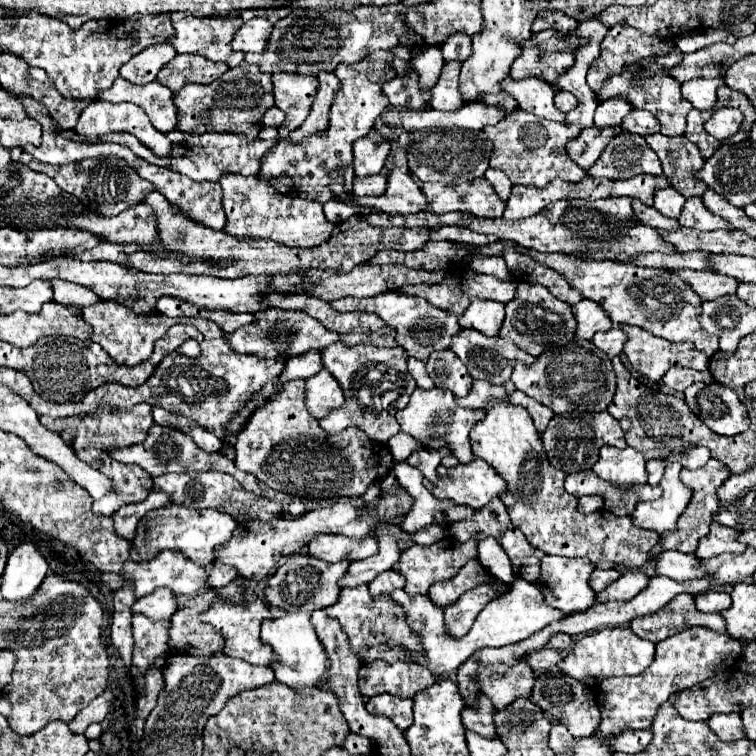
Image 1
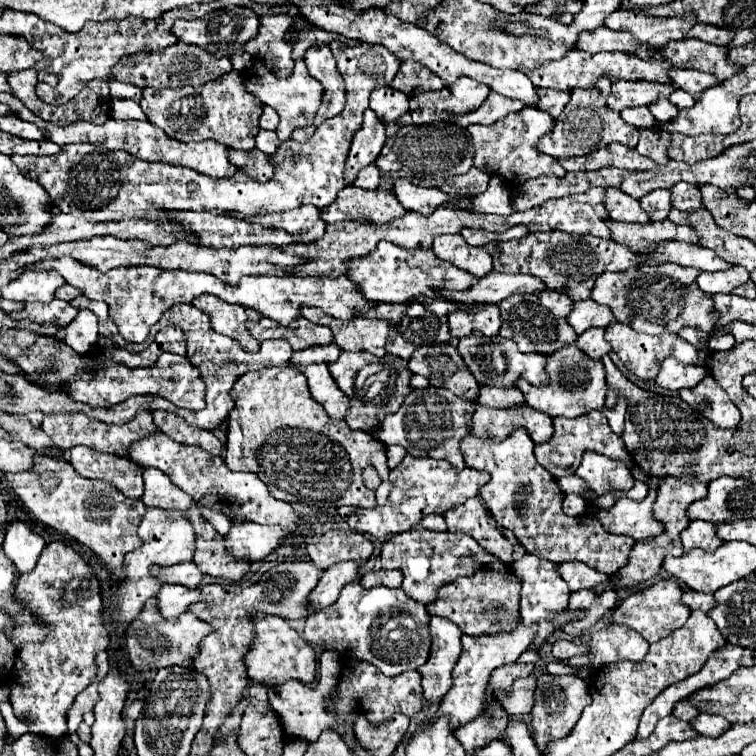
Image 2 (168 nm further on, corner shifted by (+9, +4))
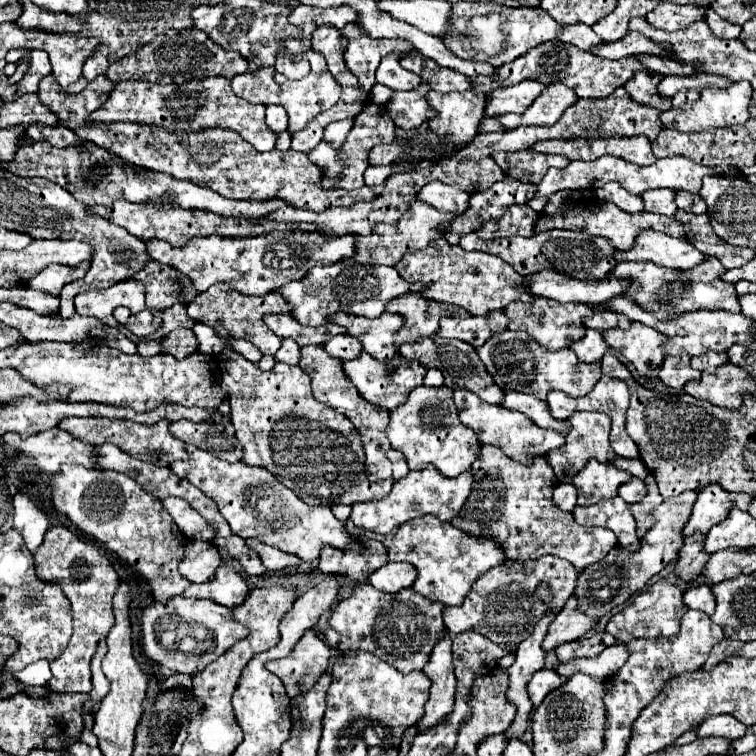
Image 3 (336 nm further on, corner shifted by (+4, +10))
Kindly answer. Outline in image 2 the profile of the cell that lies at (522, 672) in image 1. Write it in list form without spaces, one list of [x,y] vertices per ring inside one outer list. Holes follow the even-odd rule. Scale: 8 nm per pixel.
[[[530,674],[528,678],[516,680],[512,692],[500,696],[500,702],[508,714],[530,714],[534,706],[534,690],[536,690],[536,676]]]

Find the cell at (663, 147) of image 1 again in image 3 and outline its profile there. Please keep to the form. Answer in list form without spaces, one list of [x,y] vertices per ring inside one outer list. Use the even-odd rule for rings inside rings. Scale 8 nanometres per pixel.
[[[679,190],[677,196],[675,196],[675,202],[681,210],[685,212],[693,212],[693,214],[703,214],[707,212],[707,206],[705,206],[705,200],[699,196],[699,194],[693,194],[693,192],[685,192],[685,190]]]

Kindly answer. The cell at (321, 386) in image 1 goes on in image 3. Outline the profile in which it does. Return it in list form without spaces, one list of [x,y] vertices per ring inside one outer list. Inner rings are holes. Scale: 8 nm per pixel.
[[[305,346],[301,348],[301,360],[299,360],[299,368],[305,370],[311,376],[311,386],[313,386],[313,396],[319,398],[319,402],[331,406],[333,410],[345,414],[353,426],[357,428],[357,432],[361,434],[363,446],[365,446],[365,454],[367,454],[367,462],[365,462],[365,472],[369,482],[379,482],[379,480],[387,480],[391,478],[391,462],[385,456],[387,450],[391,448],[389,438],[387,438],[387,424],[389,424],[389,412],[387,410],[379,410],[377,406],[369,404],[359,392],[357,388],[351,384],[351,380],[343,374],[341,368],[341,360],[339,358],[331,358],[323,346]]]

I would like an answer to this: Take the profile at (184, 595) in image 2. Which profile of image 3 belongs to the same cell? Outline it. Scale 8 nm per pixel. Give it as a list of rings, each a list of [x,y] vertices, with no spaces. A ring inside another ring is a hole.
[[[223,564],[217,568],[213,580],[205,584],[189,584],[189,588],[181,596],[195,600],[213,600],[217,604],[233,608],[243,602],[249,590],[251,586],[245,582],[245,578],[233,566]]]

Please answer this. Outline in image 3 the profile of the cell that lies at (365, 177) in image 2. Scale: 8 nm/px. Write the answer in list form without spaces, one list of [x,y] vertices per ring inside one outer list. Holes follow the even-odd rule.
[[[393,164],[393,166],[369,166],[369,168],[365,170],[365,184],[367,184],[369,188],[381,186],[391,172],[399,172],[399,170],[403,170],[403,168],[399,168],[397,164]]]

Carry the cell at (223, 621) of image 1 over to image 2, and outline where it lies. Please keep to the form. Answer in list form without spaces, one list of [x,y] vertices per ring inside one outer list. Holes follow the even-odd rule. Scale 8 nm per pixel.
[[[258,616],[254,620],[254,626],[256,626],[256,640],[244,660],[248,668],[248,678],[270,684],[284,684],[284,680],[300,680],[302,684],[314,682],[316,652],[306,640],[300,638],[300,634],[284,618]]]

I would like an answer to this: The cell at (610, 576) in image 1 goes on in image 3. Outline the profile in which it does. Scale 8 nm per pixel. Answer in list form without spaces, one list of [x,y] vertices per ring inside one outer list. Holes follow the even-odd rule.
[[[541,556],[539,560],[527,560],[527,562],[505,562],[501,566],[495,566],[493,570],[485,572],[469,594],[465,596],[461,606],[445,606],[443,608],[443,620],[449,632],[465,632],[475,630],[485,634],[493,642],[523,642],[525,634],[533,632],[533,626],[537,624],[537,618],[545,614],[545,606],[537,602],[537,596],[533,596],[533,588],[541,582],[549,582],[553,586],[553,610],[561,610],[567,602],[567,598],[575,592],[577,578],[581,570],[573,568],[571,562],[561,560],[557,556]]]

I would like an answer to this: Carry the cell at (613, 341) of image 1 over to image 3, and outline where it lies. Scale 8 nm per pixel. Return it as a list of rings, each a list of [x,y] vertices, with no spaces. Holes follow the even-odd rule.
[[[589,328],[587,334],[581,340],[573,342],[571,350],[577,354],[577,358],[581,362],[591,364],[591,362],[597,362],[597,360],[603,358],[603,354],[609,350],[609,344],[603,340],[603,334],[599,330]]]

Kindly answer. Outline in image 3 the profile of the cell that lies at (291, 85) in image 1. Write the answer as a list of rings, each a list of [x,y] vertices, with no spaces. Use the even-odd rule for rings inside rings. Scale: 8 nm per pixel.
[[[309,50],[307,56],[309,56],[309,62],[311,62],[311,72],[301,80],[287,80],[283,84],[277,84],[275,78],[273,78],[275,68],[273,66],[261,66],[255,72],[237,74],[231,80],[231,88],[233,88],[233,92],[237,96],[241,96],[241,98],[245,98],[249,102],[257,102],[257,104],[265,104],[265,106],[269,106],[269,104],[283,106],[287,110],[287,114],[289,114],[287,132],[295,134],[295,132],[303,130],[307,126],[307,122],[311,122],[315,116],[329,110],[339,100],[339,94],[341,94],[341,86],[329,74],[329,70],[325,66],[325,58],[321,58],[321,54],[317,54],[313,50]]]

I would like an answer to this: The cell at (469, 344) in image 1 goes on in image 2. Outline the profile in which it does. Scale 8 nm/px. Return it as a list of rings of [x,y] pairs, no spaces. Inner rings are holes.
[[[476,332],[474,336],[462,338],[458,342],[458,350],[460,350],[466,366],[474,374],[474,378],[484,386],[514,388],[516,380],[522,380],[522,378],[534,386],[548,386],[550,384],[550,378],[546,374],[546,356],[544,354],[522,354],[516,348],[514,340],[508,340],[502,336],[486,338]]]

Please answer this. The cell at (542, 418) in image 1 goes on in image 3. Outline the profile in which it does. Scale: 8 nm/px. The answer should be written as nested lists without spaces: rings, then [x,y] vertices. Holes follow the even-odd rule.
[[[457,390],[455,392],[455,406],[459,410],[459,418],[465,426],[473,428],[479,442],[483,444],[493,444],[497,448],[501,448],[509,458],[513,460],[521,460],[521,462],[529,462],[533,460],[533,456],[545,456],[549,450],[561,448],[565,444],[565,436],[555,432],[555,430],[545,430],[539,428],[535,422],[531,422],[525,414],[521,412],[513,412],[507,410],[503,406],[497,404],[487,404],[481,402],[473,392],[467,390]]]

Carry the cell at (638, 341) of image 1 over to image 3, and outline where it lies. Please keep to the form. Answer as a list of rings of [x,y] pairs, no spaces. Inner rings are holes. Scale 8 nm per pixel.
[[[631,322],[627,330],[609,328],[603,332],[603,338],[611,348],[621,352],[643,376],[657,370],[663,364],[665,334],[641,322]]]

